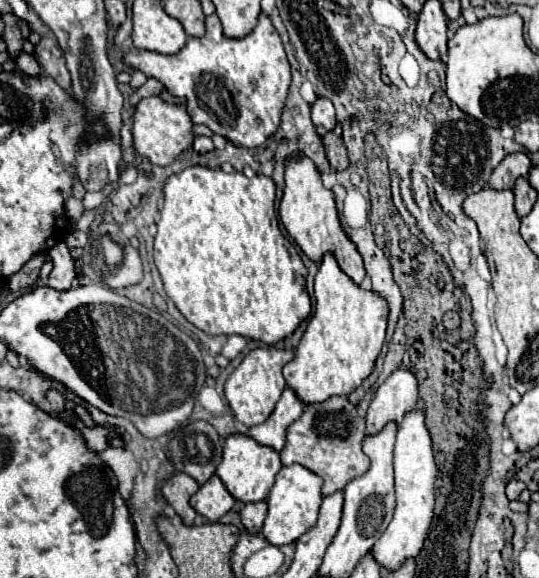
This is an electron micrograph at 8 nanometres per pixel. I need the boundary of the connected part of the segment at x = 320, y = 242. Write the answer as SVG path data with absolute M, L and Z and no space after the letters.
M300 157L286 163L286 187L280 201L280 221L288 235L298 243L298 247L308 255L314 263L320 263L326 253L332 253L340 265L340 269L356 283L360 285L366 277L362 257L358 255L356 247L350 243L346 233L342 231L342 225L338 221L334 195L330 189L322 187L322 179L314 163L310 159Z

